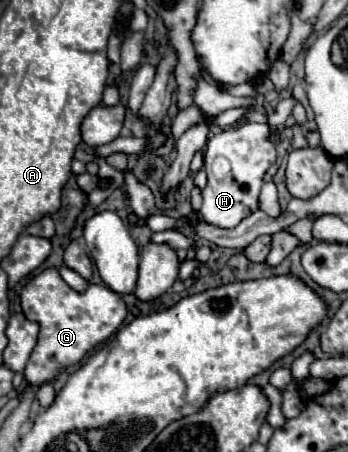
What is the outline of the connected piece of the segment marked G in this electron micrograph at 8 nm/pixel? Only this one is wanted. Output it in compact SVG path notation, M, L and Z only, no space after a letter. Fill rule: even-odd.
M50 268L32 278L22 290L22 310L26 318L40 324L38 344L32 351L23 375L32 384L54 380L58 368L80 362L92 348L108 340L126 318L126 304L120 294L112 292L104 284L90 284L86 292L74 292L58 274Z

